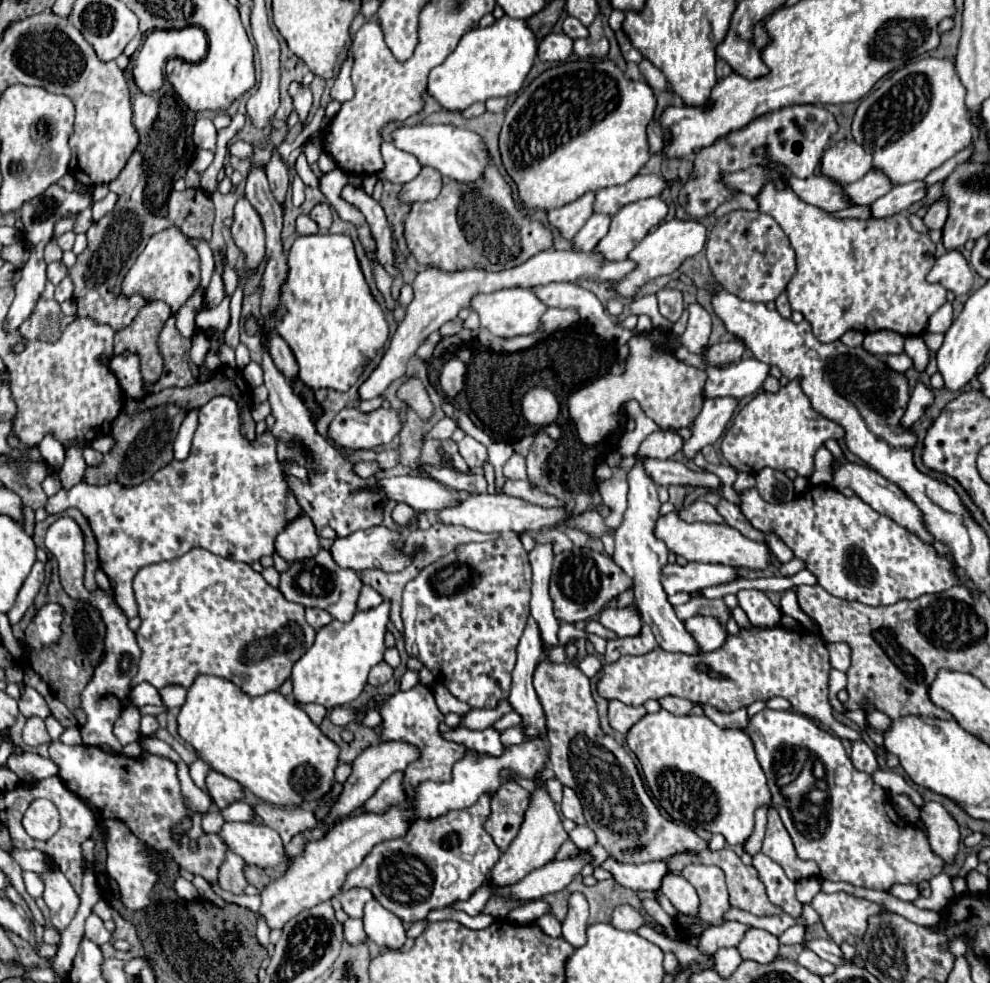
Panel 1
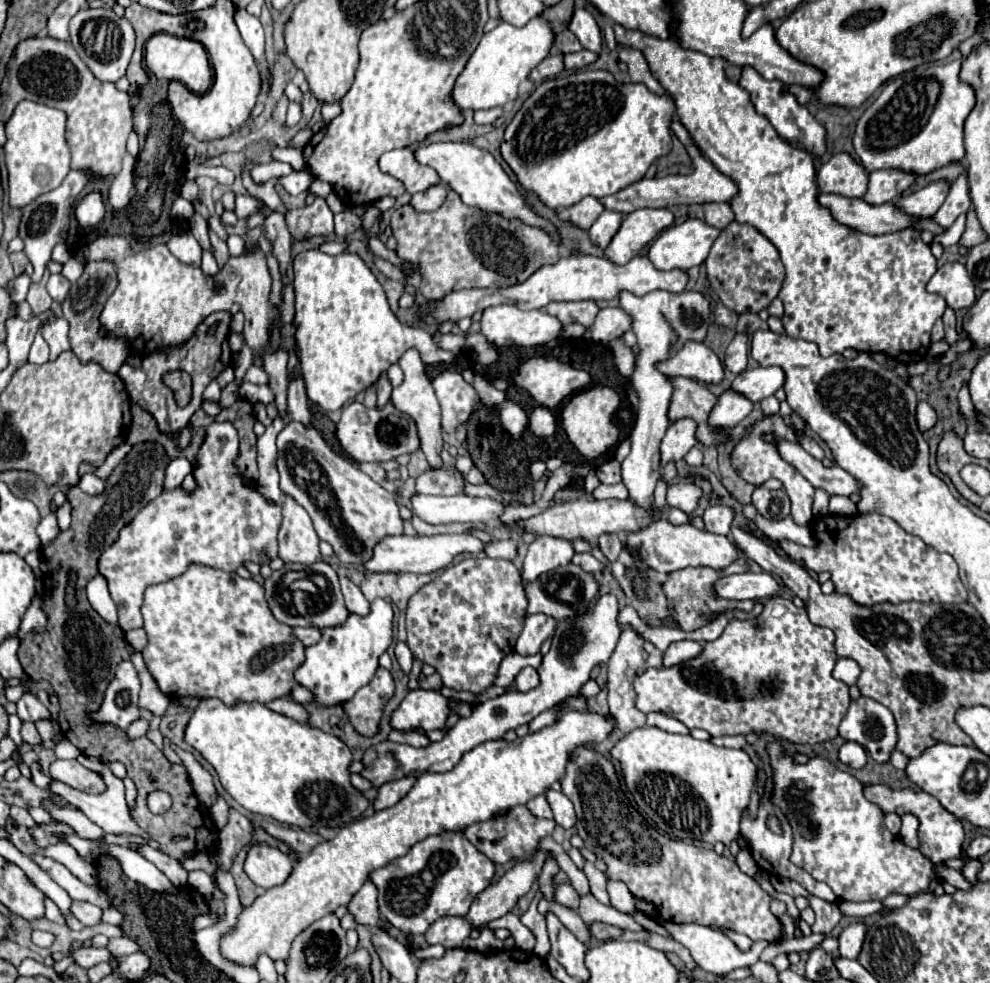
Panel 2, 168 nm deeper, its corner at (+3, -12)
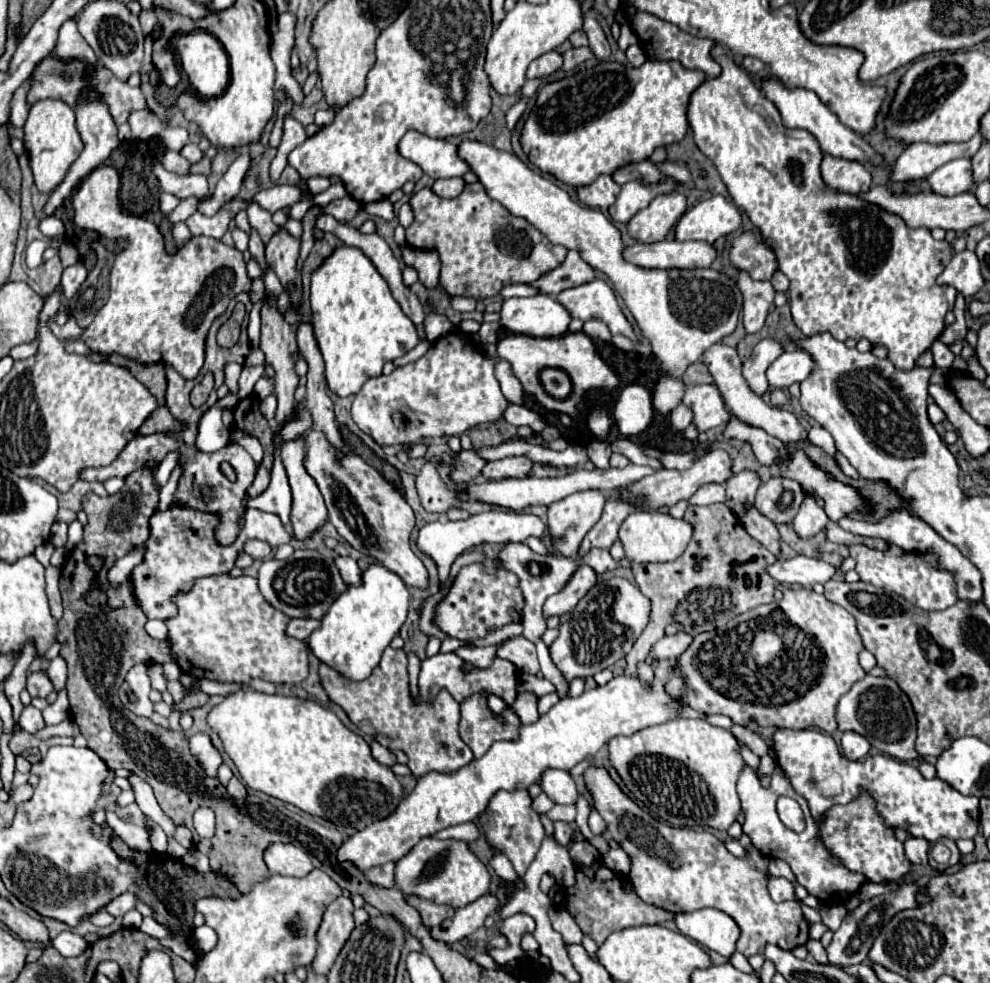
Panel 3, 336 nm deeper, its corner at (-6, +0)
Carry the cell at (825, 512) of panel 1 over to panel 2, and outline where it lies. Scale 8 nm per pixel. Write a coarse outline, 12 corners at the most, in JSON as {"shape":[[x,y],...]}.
{"shape":[[818,517],[782,541],[860,605],[964,603],[952,555],[892,519]]}

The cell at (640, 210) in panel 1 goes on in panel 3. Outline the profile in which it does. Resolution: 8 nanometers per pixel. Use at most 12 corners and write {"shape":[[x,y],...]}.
{"shape":[[679,191],[657,195],[629,223],[639,243],[663,241],[687,209]]}

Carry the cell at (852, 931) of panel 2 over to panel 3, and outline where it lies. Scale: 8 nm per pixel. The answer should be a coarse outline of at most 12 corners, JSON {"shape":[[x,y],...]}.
{"shape":[[915,883],[863,901],[825,947],[831,965],[859,965],[881,927],[915,907]]}

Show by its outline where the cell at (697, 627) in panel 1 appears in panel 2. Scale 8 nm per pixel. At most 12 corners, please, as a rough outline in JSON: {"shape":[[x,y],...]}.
{"shape":[[676,641],[662,655],[662,665],[672,667],[700,655],[696,641]]}

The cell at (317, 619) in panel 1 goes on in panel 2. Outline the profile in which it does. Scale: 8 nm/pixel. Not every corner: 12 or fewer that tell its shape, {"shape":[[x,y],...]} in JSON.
{"shape":[[294,627],[292,635],[304,643],[304,647],[320,641],[320,629]]}

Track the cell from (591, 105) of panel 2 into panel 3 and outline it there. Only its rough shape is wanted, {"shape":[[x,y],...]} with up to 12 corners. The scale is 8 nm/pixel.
{"shape":[[603,61],[537,91],[521,147],[571,187],[687,133],[701,71]]}

